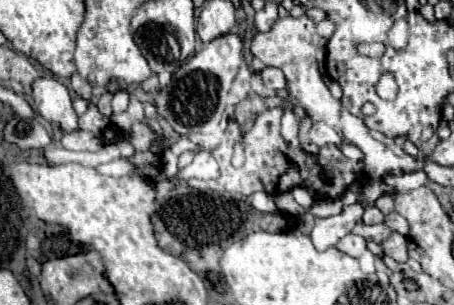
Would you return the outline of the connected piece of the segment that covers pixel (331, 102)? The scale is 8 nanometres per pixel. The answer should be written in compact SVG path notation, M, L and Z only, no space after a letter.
M286 16L286 18L278 18L274 22L274 26L270 28L270 32L256 32L252 38L252 44L250 44L250 52L252 52L252 56L260 58L266 66L276 66L286 74L288 92L306 110L306 114L314 122L332 126L332 120L338 120L338 116L340 116L340 102L336 98L332 98L332 94L318 70L318 64L314 58L316 44L318 44L318 34L316 34L316 26L310 18Z

